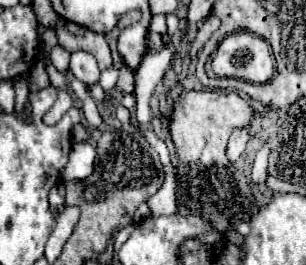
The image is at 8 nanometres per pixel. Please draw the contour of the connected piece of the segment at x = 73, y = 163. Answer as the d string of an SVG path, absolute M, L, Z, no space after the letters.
M80 142L72 146L70 160L66 164L64 180L84 180L92 174L96 162L96 148L88 142Z

